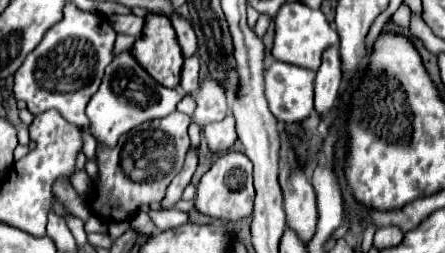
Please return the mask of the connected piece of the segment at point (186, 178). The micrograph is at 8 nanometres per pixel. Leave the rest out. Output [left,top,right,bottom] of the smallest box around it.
[161,150,197,210]

